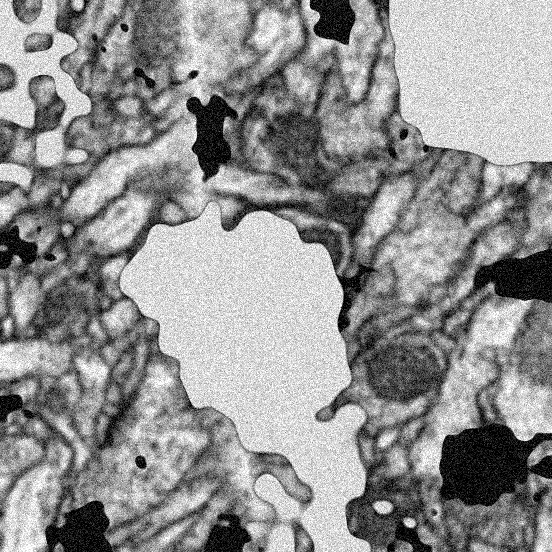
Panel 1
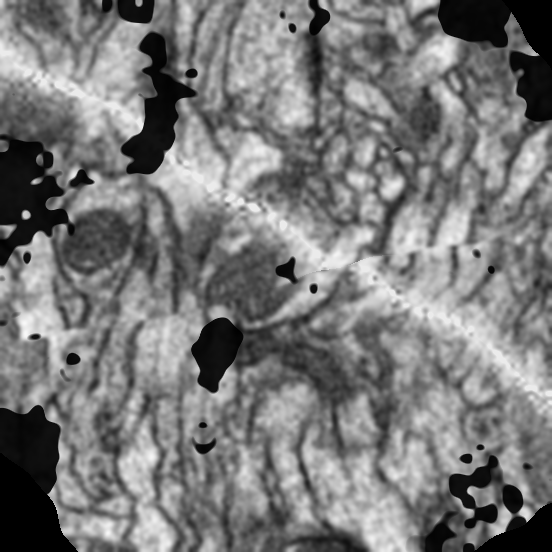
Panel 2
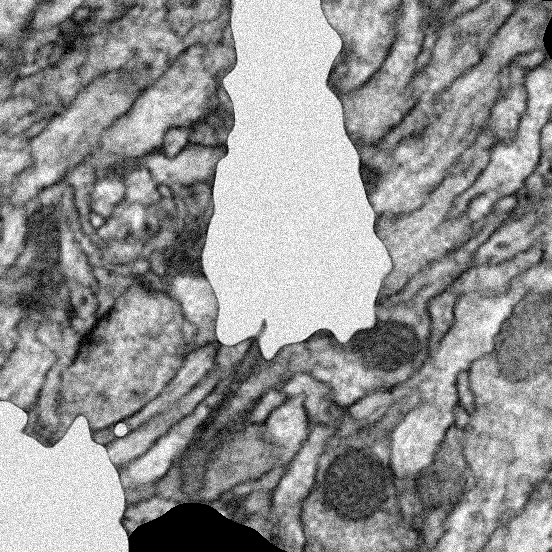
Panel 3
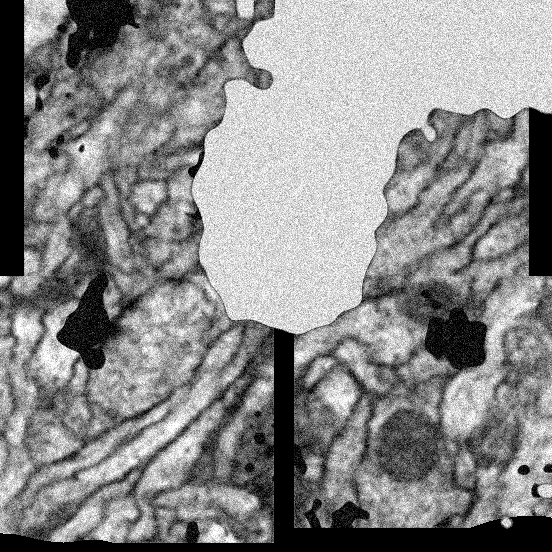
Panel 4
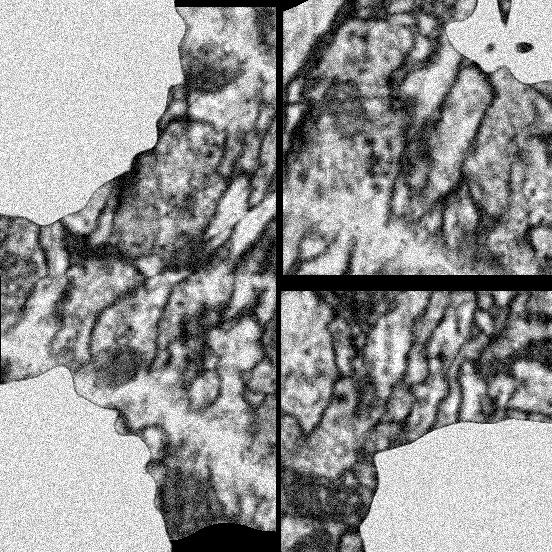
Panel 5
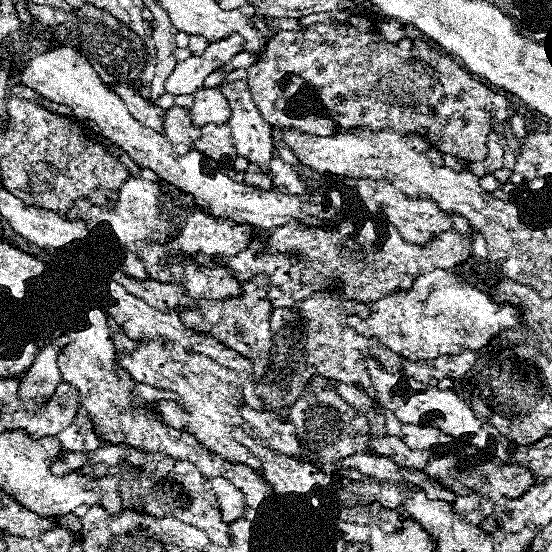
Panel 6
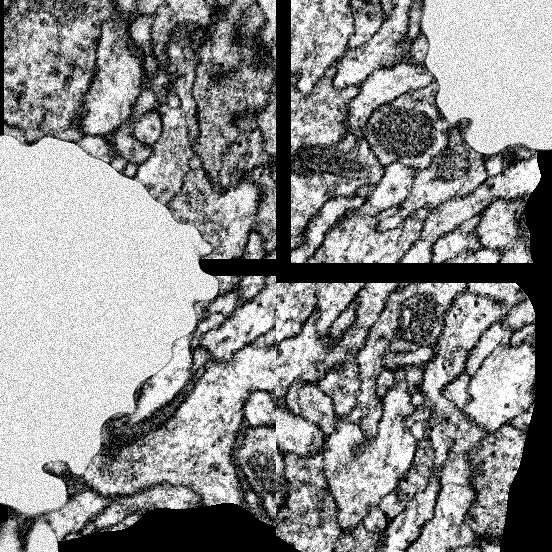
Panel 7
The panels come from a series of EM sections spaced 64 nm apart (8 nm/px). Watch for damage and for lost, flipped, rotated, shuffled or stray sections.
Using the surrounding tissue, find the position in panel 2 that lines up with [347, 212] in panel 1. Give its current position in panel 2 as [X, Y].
[253, 342]

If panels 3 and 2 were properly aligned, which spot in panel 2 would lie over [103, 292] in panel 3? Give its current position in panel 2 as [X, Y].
[334, 100]

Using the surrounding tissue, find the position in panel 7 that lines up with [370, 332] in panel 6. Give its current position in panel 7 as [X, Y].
[317, 72]

